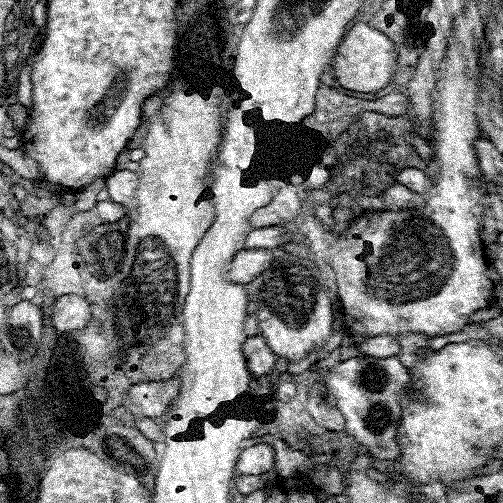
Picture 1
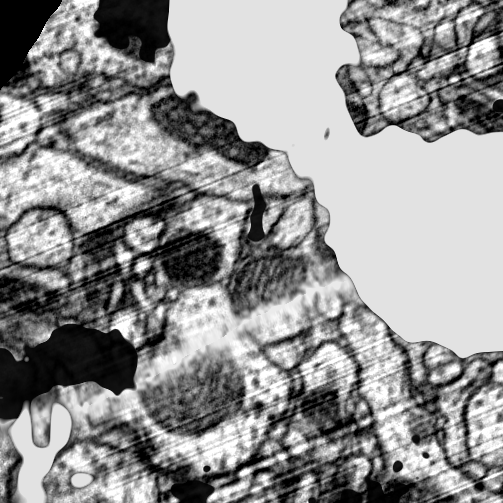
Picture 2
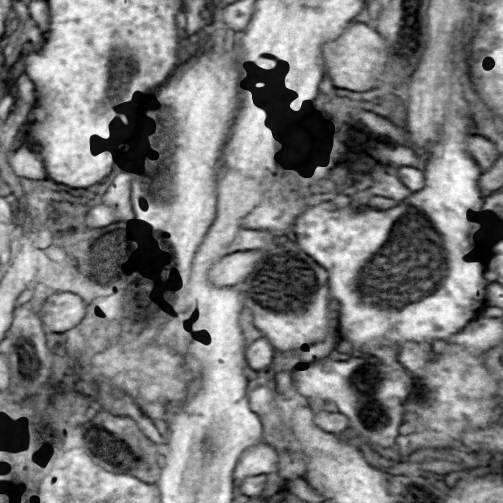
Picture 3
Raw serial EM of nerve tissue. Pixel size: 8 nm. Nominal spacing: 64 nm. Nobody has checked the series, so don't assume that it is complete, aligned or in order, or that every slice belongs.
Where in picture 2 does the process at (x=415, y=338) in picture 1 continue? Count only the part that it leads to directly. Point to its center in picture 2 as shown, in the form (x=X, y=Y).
(x=271, y=455)

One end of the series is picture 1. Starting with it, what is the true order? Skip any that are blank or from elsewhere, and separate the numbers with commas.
1, 3, 2

